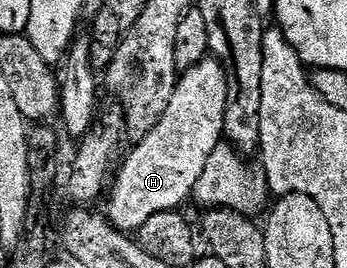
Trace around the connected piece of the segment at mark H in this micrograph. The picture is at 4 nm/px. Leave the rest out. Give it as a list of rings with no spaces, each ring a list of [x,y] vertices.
[[[208,58],[197,62],[197,66],[186,69],[178,77],[173,98],[169,98],[169,106],[165,106],[165,114],[161,114],[161,122],[157,122],[157,126],[149,130],[144,140],[134,145],[135,149],[132,150],[127,165],[125,160],[118,169],[119,178],[116,182],[114,179],[113,184],[116,186],[115,189],[114,186],[110,189],[111,201],[108,202],[107,208],[105,207],[105,215],[113,227],[128,234],[138,233],[139,228],[145,226],[149,218],[153,218],[153,214],[182,209],[182,204],[192,199],[197,178],[201,178],[201,173],[205,171],[205,162],[209,162],[209,154],[213,154],[213,150],[217,150],[217,146],[224,139],[228,94],[227,75],[220,60]]]

